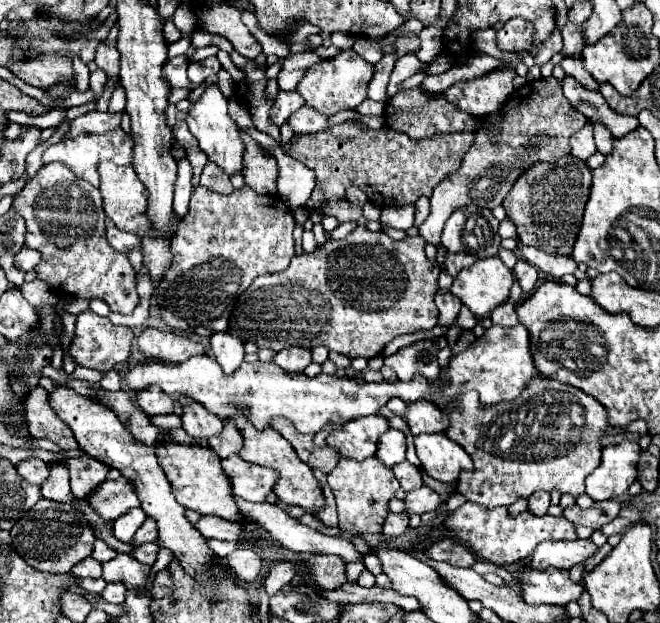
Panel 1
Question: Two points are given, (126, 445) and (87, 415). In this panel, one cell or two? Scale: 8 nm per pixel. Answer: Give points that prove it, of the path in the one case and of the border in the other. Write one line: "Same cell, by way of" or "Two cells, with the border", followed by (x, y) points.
Same cell, by way of (123, 441)

